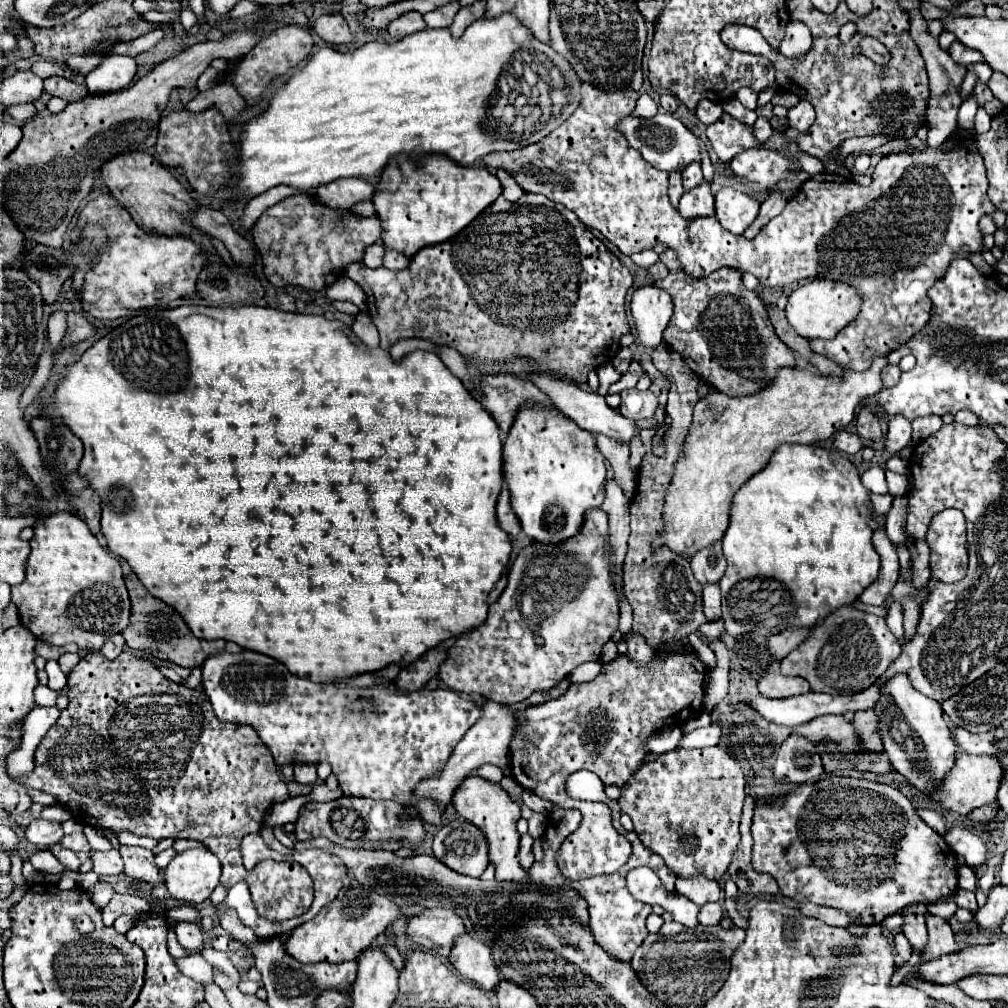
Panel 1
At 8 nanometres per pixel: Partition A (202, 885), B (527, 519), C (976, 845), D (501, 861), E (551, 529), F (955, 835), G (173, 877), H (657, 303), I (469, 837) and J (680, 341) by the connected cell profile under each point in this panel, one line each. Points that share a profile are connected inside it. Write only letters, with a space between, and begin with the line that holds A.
A G
B E
C F
D
H
I
J

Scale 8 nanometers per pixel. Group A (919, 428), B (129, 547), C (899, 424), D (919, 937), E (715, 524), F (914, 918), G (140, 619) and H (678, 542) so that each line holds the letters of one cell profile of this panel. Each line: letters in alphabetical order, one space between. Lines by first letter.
A
B
C
D F
E H
G

